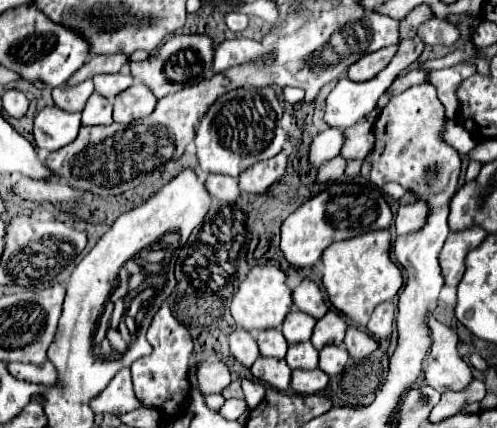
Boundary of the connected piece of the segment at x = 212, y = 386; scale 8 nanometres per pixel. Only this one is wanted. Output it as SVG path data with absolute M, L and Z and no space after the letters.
M205 361L197 369L197 391L203 395L221 393L231 381L235 373L223 361Z

